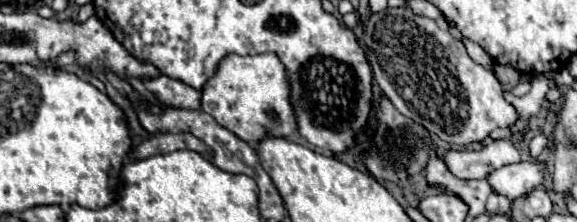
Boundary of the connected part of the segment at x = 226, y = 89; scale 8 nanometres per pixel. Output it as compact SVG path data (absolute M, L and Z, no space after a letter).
M273 52L257 56L229 54L223 58L201 94L201 110L211 114L223 128L231 130L245 142L261 142L267 136L295 140L297 136L297 118L291 106L287 70Z

